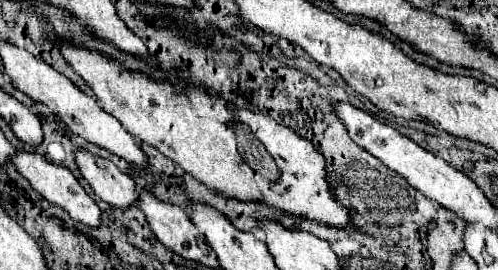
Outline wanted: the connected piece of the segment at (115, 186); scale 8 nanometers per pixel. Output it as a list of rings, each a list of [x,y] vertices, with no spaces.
[[[76,149],[76,163],[80,167],[82,177],[90,183],[90,187],[102,201],[118,209],[128,209],[136,205],[138,187],[134,179],[122,173],[112,161]]]

